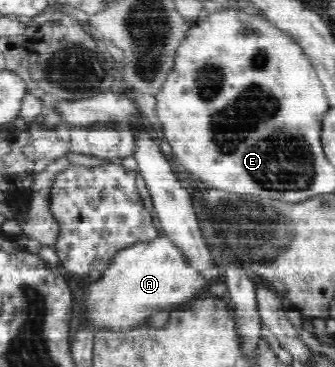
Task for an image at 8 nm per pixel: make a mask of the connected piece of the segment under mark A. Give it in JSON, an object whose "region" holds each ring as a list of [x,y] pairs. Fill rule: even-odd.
{"region":[[[157,236],[155,239],[145,243],[133,244],[120,252],[107,265],[107,268],[98,274],[99,281],[89,286],[87,295],[87,321],[91,323],[90,329],[111,329],[111,331],[129,331],[135,327],[145,326],[146,319],[156,311],[169,309],[169,305],[187,303],[194,299],[199,289],[207,282],[199,270],[193,268],[183,252],[167,236]]]}

